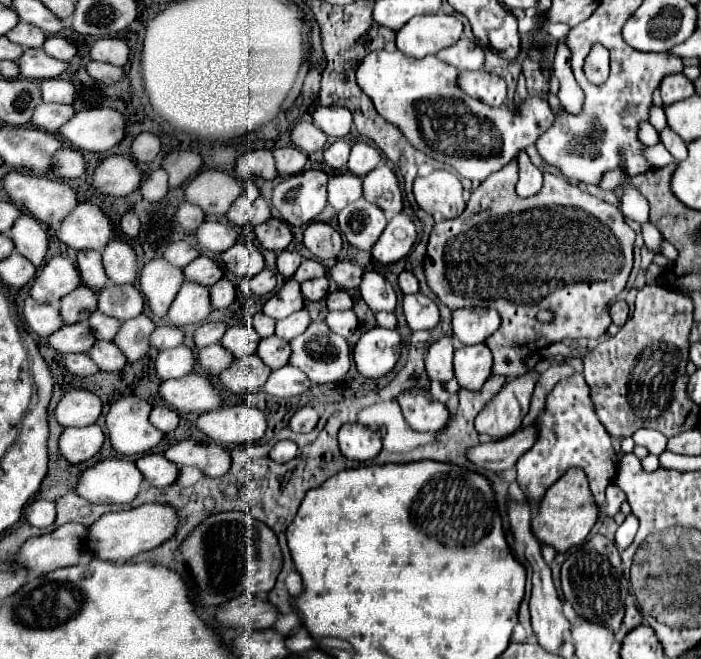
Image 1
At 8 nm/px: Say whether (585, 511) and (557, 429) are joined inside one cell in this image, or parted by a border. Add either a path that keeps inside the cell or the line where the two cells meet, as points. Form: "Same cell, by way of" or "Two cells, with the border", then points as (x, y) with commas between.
Two cells, with the border (540, 500), (544, 497), (546, 491), (562, 475), (566, 474), (566, 471), (569, 471), (571, 468), (580, 468), (586, 474), (594, 503), (599, 508)

